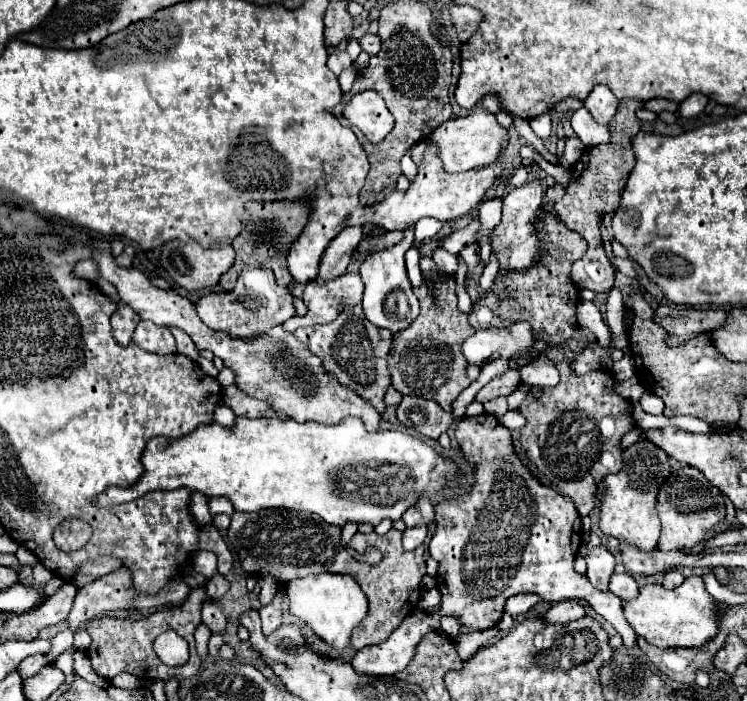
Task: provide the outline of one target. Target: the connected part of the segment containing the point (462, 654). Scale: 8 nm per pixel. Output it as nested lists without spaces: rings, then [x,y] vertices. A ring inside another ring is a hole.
[[[489,628],[485,632],[469,632],[469,634],[459,634],[455,638],[455,648],[461,660],[469,660],[481,646],[489,644],[495,640],[495,636],[499,634],[499,630]]]

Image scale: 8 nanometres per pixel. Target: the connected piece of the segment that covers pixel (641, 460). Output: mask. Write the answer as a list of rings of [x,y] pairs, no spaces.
[[[639,438],[631,448],[623,452],[623,468],[617,474],[605,476],[605,498],[599,510],[599,528],[607,538],[617,538],[619,542],[629,542],[637,546],[643,552],[651,552],[657,548],[659,538],[659,518],[655,510],[657,490],[661,488],[661,482],[671,474],[671,458],[657,450],[651,442],[645,442],[645,438]]]

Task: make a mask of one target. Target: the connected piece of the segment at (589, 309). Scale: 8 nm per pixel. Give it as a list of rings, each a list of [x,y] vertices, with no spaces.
[[[585,300],[579,302],[577,320],[579,320],[581,328],[587,328],[587,330],[591,330],[591,334],[597,336],[597,342],[601,344],[602,348],[607,349],[609,347],[612,334],[610,329],[603,324],[601,312],[597,310],[597,306],[593,302],[585,302]]]

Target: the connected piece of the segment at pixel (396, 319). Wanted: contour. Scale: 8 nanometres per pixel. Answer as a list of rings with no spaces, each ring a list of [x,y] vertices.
[[[405,228],[403,240],[383,252],[377,254],[367,254],[367,258],[361,262],[361,280],[365,286],[363,292],[363,312],[365,318],[381,328],[389,328],[391,332],[401,332],[405,330],[417,316],[419,316],[419,302],[411,290],[411,284],[407,280],[407,270],[405,270],[405,252],[413,246],[414,228]]]

